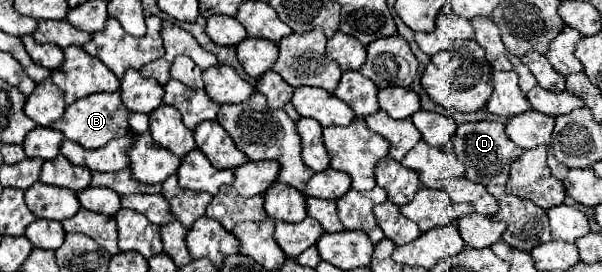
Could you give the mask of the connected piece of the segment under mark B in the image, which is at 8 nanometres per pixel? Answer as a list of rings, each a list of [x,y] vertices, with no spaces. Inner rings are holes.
[[[93,93],[67,105],[63,117],[53,121],[51,127],[61,131],[69,141],[75,141],[87,149],[99,149],[107,145],[107,141],[115,137],[125,137],[129,133],[129,117],[131,111],[121,103],[119,93]]]

